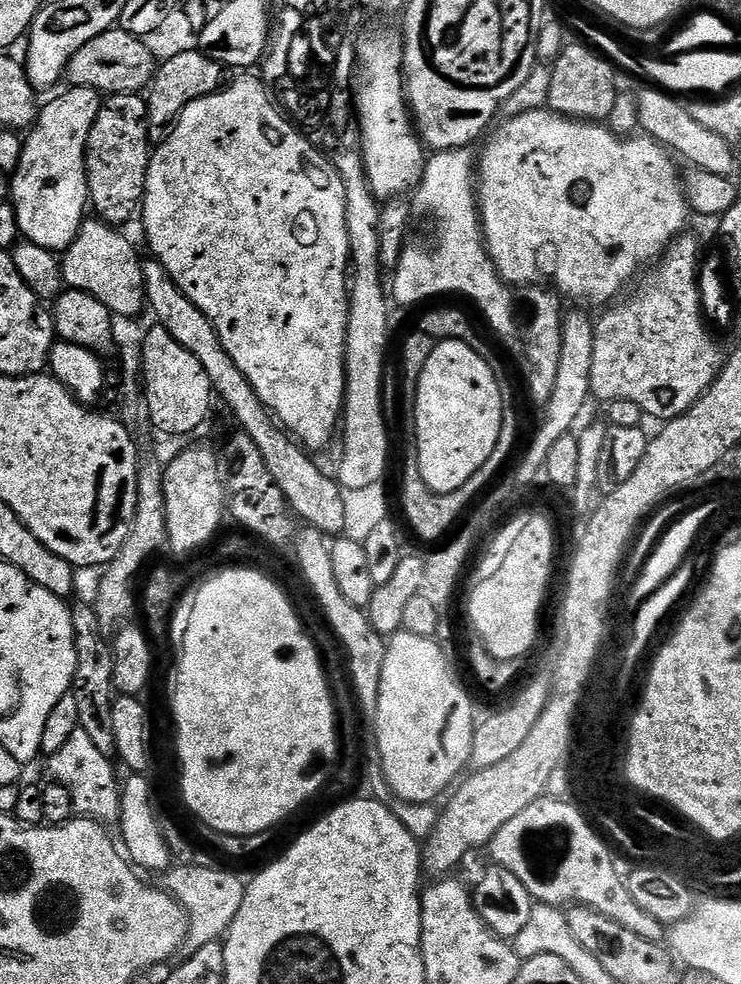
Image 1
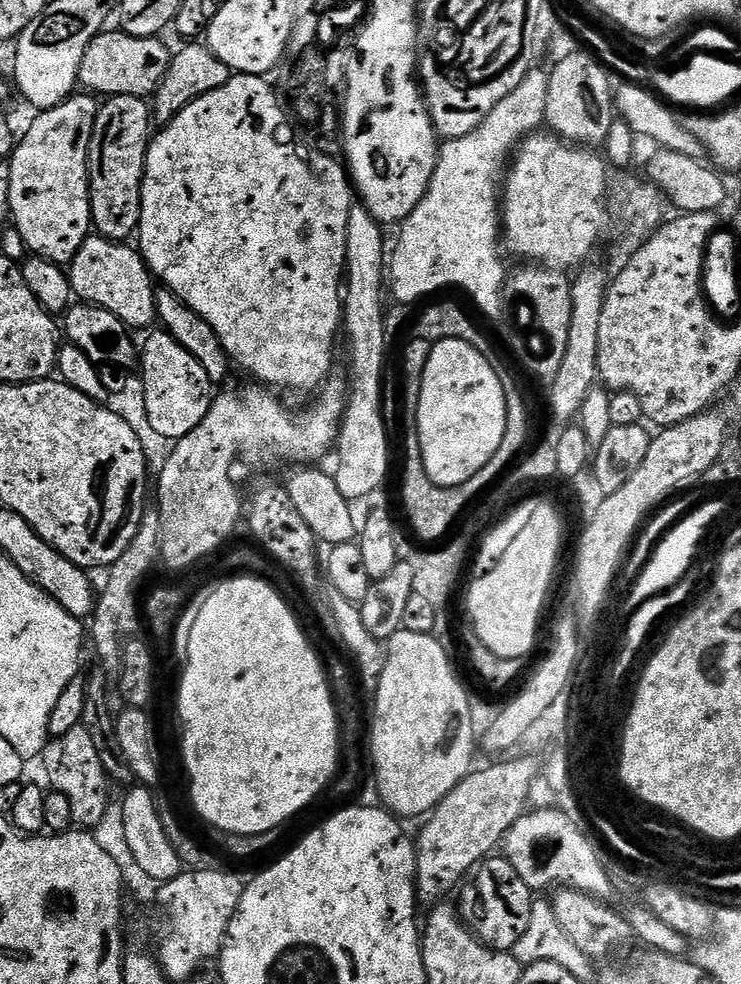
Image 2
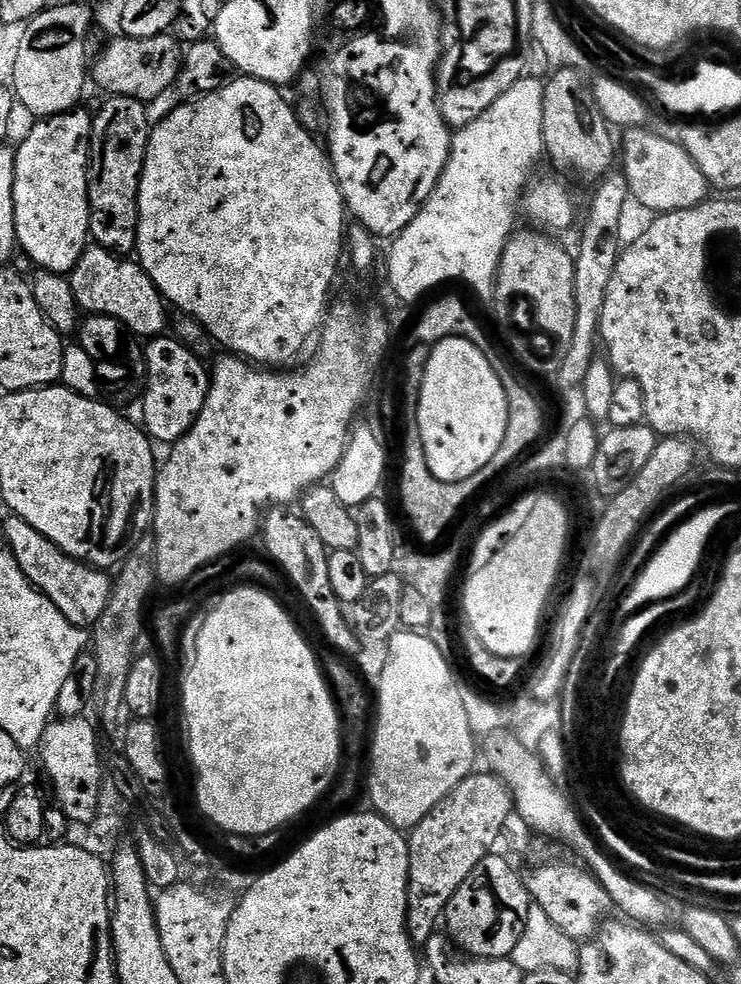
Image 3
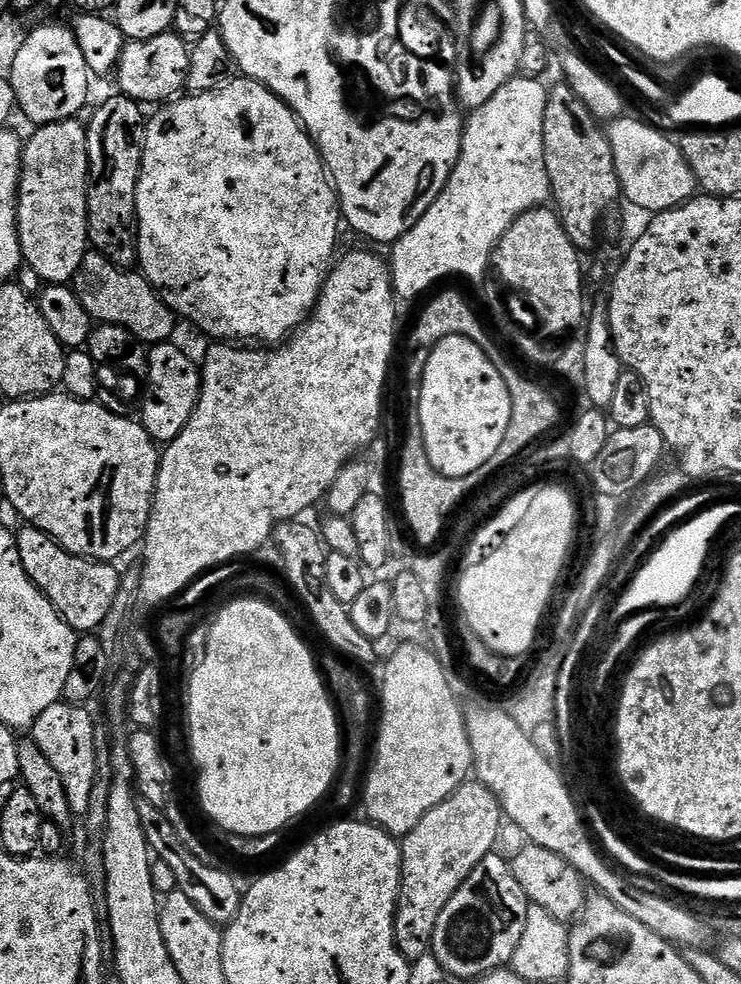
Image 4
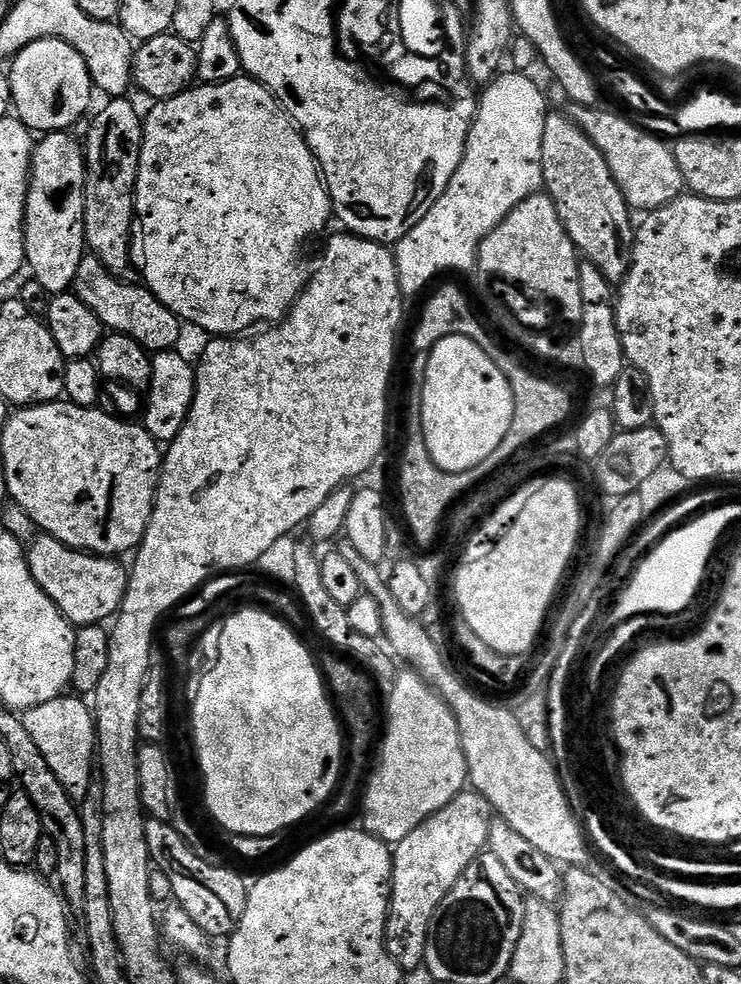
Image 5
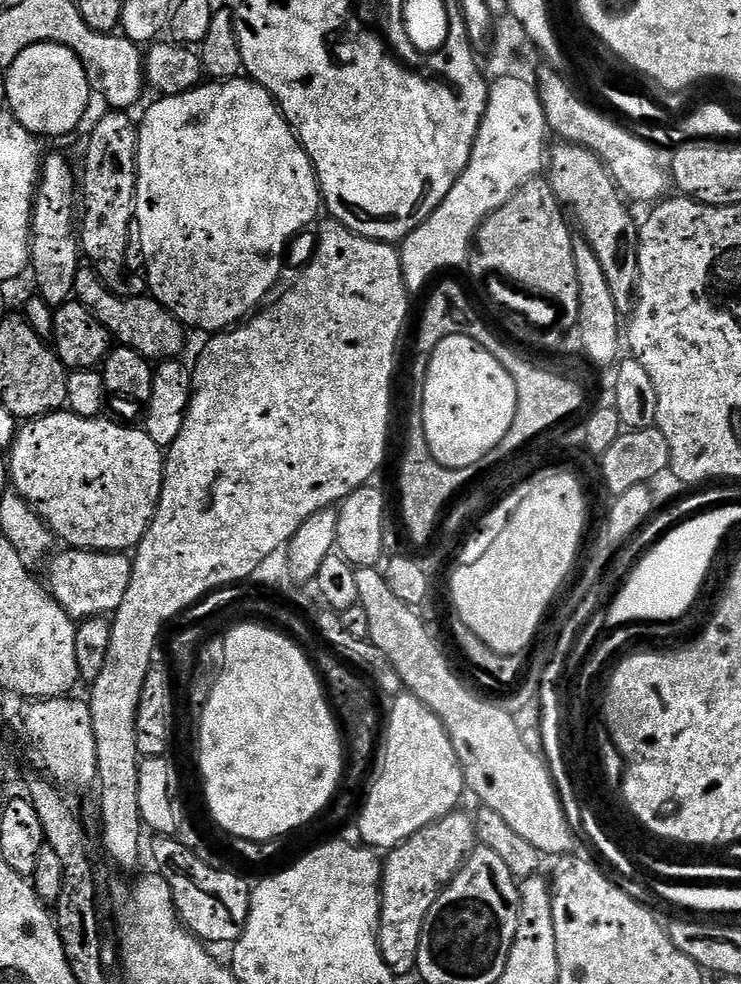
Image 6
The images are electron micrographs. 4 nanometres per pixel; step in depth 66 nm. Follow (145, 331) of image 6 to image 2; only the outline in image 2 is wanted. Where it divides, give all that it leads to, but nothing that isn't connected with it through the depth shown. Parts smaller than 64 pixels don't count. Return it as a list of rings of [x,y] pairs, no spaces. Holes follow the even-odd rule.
[[[89,234],[82,242],[82,250],[74,254],[67,269],[72,284],[72,295],[77,301],[93,304],[102,310],[110,310],[129,330],[148,330],[157,323],[156,293],[152,288],[154,277],[144,263],[144,257],[135,247],[124,242],[107,240],[104,236]],[[153,323],[153,324],[152,324]],[[152,324],[152,325],[151,325]]]

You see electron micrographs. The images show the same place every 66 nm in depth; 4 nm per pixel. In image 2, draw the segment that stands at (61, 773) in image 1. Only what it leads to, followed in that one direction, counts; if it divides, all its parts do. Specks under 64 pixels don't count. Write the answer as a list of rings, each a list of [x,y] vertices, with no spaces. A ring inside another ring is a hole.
[[[83,726],[69,730],[61,736],[53,736],[42,753],[44,772],[48,775],[51,791],[61,792],[70,806],[73,825],[84,830],[93,830],[102,821],[110,799],[110,781],[102,761],[98,759],[98,750],[94,750],[94,741]]]

